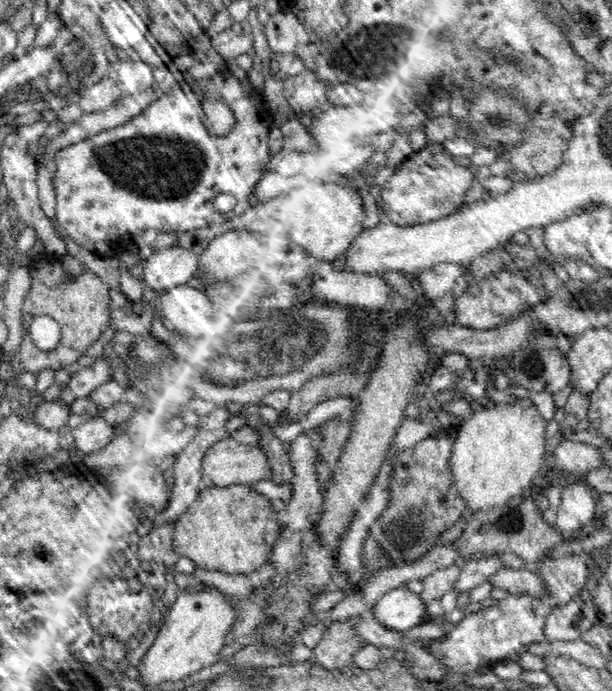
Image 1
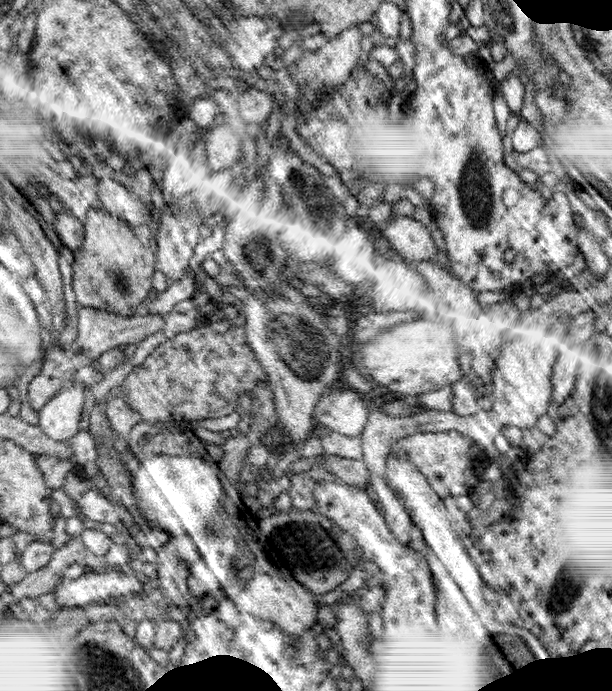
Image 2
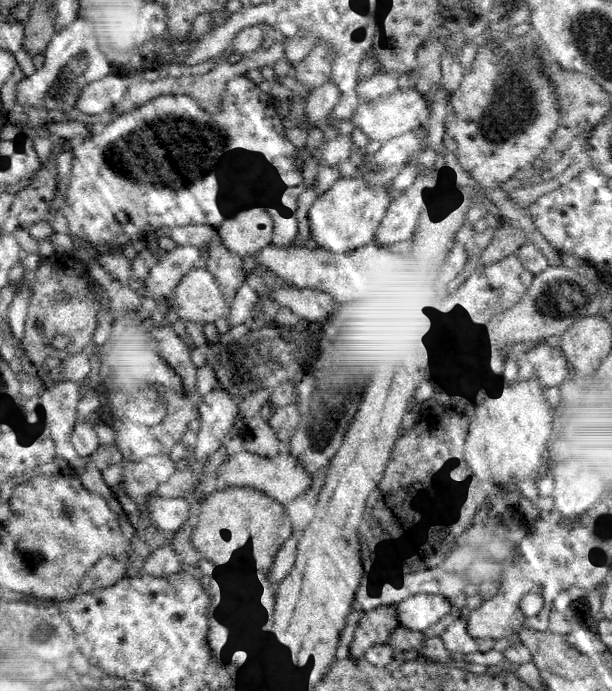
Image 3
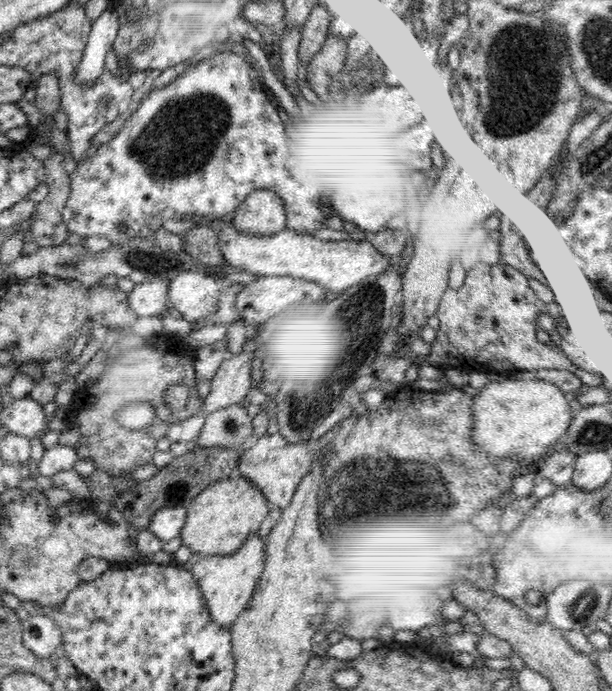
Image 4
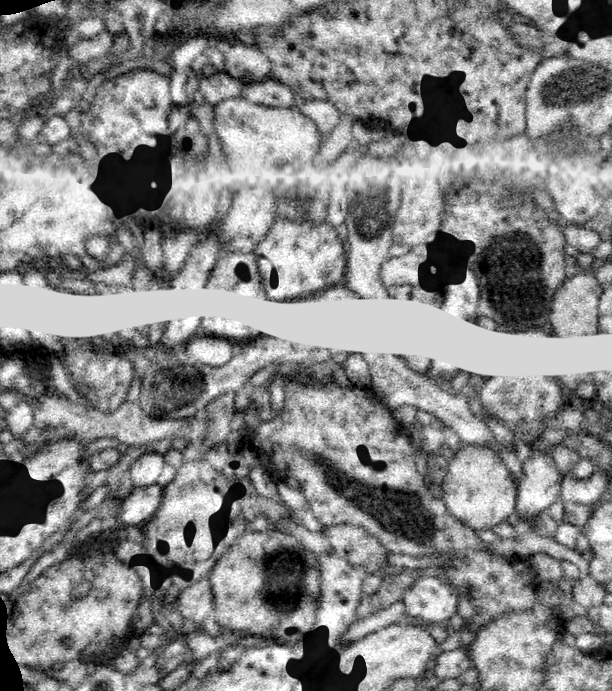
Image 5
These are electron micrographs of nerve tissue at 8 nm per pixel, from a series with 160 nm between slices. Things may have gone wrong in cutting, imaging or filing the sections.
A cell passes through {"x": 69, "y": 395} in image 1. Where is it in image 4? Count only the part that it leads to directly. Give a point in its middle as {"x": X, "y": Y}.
{"x": 26, "y": 418}

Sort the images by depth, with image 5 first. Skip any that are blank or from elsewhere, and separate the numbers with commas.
5, 2, 1, 3, 4

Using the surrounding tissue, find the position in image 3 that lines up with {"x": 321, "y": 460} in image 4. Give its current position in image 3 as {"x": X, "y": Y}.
{"x": 356, "y": 470}

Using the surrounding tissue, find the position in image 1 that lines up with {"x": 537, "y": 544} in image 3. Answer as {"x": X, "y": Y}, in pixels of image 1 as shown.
{"x": 542, "y": 550}

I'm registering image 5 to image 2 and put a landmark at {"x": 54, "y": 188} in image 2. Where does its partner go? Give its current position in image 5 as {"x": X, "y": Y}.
{"x": 212, "y": 646}

